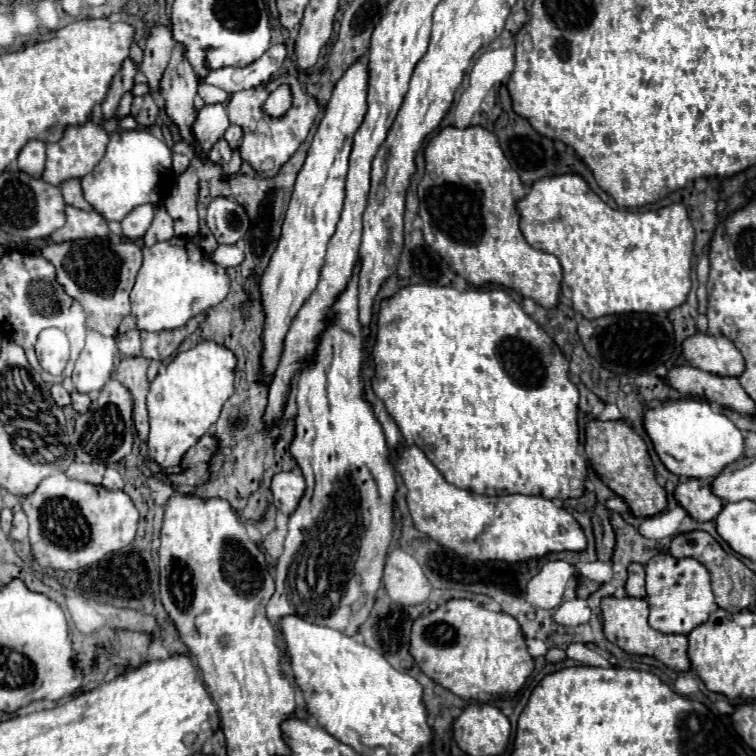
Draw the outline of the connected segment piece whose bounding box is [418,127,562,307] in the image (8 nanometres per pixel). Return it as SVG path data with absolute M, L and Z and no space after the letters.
M444 127L426 145L424 163L426 171L418 185L418 215L424 221L424 241L450 265L454 273L468 279L468 283L476 287L486 283L502 285L518 291L522 297L534 299L542 307L554 307L558 303L562 269L558 269L558 259L554 255L530 247L518 227L520 215L516 211L516 201L520 201L526 191L518 173L506 161L496 135L484 127Z

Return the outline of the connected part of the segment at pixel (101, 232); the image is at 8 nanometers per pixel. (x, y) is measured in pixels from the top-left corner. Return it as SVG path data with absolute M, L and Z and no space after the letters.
M66 207L66 223L58 231L50 235L54 243L74 241L74 239L92 239L92 237L106 237L108 223L96 211L84 211L76 207Z

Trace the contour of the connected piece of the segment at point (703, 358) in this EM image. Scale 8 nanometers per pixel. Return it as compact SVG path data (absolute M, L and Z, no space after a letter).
M696 333L682 343L682 355L688 365L714 375L738 377L744 371L742 355L726 337Z

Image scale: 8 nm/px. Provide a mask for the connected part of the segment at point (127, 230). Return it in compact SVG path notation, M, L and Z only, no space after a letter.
M150 203L134 207L120 223L124 237L128 237L128 239L144 237L144 233L148 231L148 227L152 223L152 217L154 217L154 207Z

